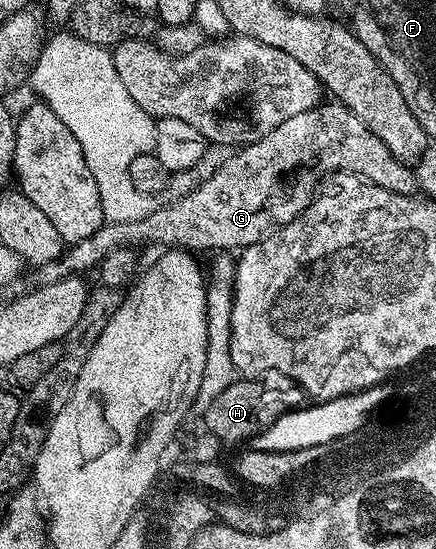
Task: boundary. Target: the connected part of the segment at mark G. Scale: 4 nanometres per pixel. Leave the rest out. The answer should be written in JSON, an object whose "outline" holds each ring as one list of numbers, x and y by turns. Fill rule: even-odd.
{"outline":[[326,100,313,106,308,112,299,112,280,124,280,128,272,128,268,136,256,140,252,144,235,149,234,154,211,178,206,178,191,194,170,202,167,206,159,205,144,220,132,220,128,224,106,222,92,236,73,243,63,253,57,262,49,262,33,271,35,287,47,286,50,282,59,282,62,278,85,275,85,270,93,271,101,266,108,252,123,248,139,248,138,246,162,246,158,248,177,248,187,252,210,250,209,252,238,252,247,246,256,244,272,230,288,224,304,208,308,208,316,197,319,189,318,181,325,174,337,175,339,172,349,172,358,175,364,182,373,186,383,186,397,194,413,195,418,190,418,180,415,171,405,162,401,162,352,112,347,106,337,100]]}

